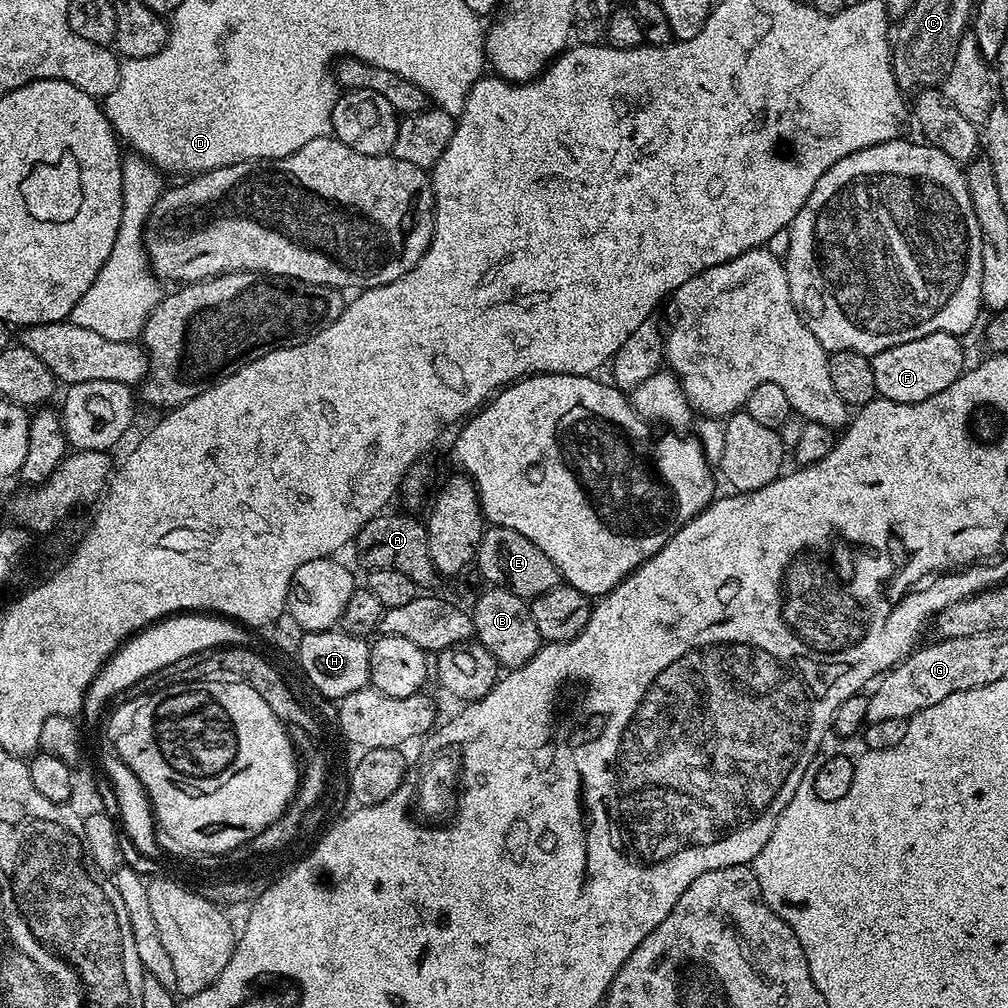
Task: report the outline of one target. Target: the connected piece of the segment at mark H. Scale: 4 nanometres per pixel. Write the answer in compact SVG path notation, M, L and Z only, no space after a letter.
M343 630L330 632L305 632L302 646L298 653L300 668L304 676L332 702L338 702L346 694L354 694L358 690L369 687L370 654L372 649L367 639L351 636Z

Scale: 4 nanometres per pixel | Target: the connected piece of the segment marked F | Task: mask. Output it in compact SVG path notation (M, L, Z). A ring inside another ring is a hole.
M945 332L926 334L926 338L918 338L914 342L902 342L898 346L890 346L870 357L874 366L874 386L879 399L890 402L913 404L926 402L926 398L934 398L934 394L942 394L946 386L954 383L964 371L964 348L961 337L951 336Z

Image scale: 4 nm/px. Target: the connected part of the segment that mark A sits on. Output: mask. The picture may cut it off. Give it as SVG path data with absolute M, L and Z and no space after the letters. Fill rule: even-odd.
M381 514L366 522L356 535L354 549L365 564L365 569L381 568L382 570L398 570L398 574L406 574L418 586L428 584L437 579L438 573L430 558L428 530L412 516L388 516Z

